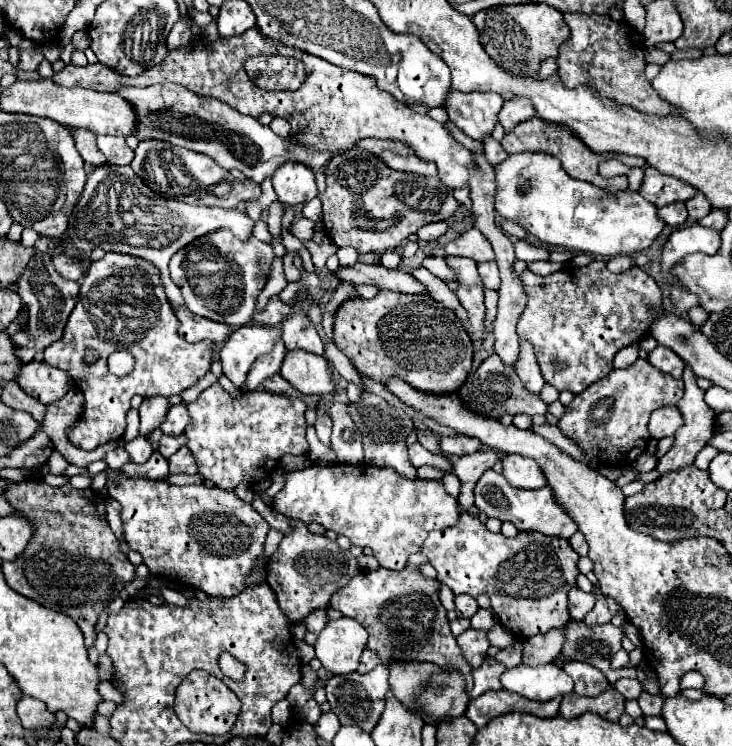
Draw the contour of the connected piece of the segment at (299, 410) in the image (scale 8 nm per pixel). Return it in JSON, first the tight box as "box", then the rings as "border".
{"box":[186,383,308,491],"border":[[[214,383],[198,401],[186,407],[192,415],[192,423],[186,427],[186,445],[196,459],[198,475],[220,489],[232,491],[242,481],[256,485],[270,477],[286,453],[308,453],[304,421],[308,407],[298,397],[276,395],[264,389],[242,391],[242,395],[232,397],[220,383]]]}

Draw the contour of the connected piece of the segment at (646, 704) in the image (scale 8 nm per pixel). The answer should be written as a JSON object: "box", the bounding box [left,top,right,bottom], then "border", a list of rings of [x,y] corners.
{"box":[638,693,664,715],"border":[[[642,693],[638,697],[638,705],[642,709],[642,715],[660,715],[662,711],[662,701],[664,697],[662,695],[648,695],[648,693]]]}

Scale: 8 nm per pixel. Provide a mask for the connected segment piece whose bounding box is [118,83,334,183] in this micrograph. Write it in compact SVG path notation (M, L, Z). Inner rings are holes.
M160 83L160 85L152 85L152 87L144 87L144 89L122 87L118 93L124 99L128 99L130 103L134 103L134 109L138 113L138 125L136 125L136 137L138 139L142 139L142 141L144 139L162 139L162 141L170 141L172 145L186 147L186 149L192 149L196 153L208 155L224 169L240 169L246 175L246 179L250 179L254 183L262 183L264 179L272 177L276 167L280 167L286 161L298 161L298 163L304 163L312 169L320 169L330 159L330 155L334 155L334 153L310 153L308 149L286 151L286 139L280 139L270 127L264 127L256 119L244 117L238 111L232 111L232 107L220 103L218 99L200 97L200 95L188 91L186 87L174 85L174 83Z

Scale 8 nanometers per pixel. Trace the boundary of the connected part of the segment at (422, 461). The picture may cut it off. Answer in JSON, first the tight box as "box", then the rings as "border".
{"box":[408,443,450,471],"border":[[[414,443],[409,446],[408,454],[414,467],[432,465],[432,467],[436,467],[436,469],[442,469],[442,471],[450,471],[450,463],[448,463],[444,457],[432,455],[432,453],[430,453],[430,451],[426,451],[426,449],[424,449],[420,443]]]}

